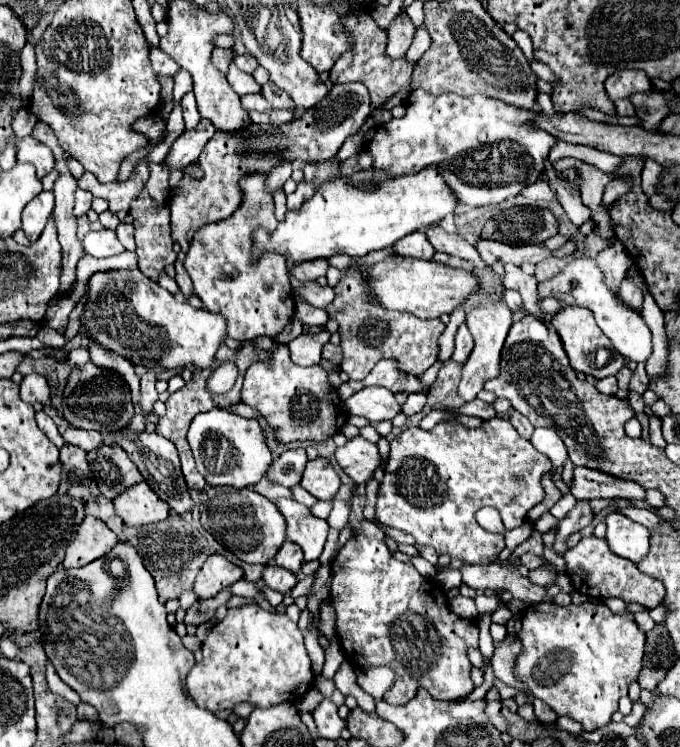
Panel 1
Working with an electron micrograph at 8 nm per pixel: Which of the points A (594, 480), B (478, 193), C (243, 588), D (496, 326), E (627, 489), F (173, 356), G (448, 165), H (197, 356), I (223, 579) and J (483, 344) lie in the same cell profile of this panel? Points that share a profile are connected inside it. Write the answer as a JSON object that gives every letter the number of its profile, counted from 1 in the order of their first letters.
{"A":1,"B":2,"C":3,"D":4,"E":1,"F":5,"G":2,"H":5,"I":6,"J":4}

